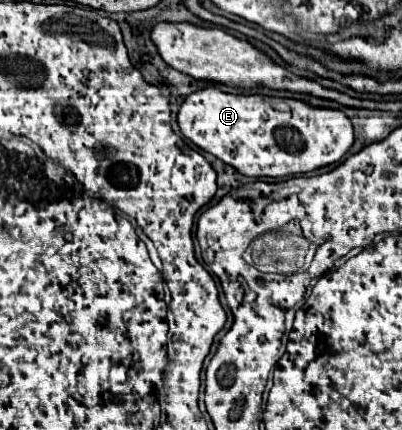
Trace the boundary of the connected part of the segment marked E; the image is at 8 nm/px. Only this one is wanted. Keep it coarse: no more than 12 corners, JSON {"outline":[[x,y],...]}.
{"outline":[[187,96],[193,144],[251,178],[301,176],[353,146],[341,110]]}

